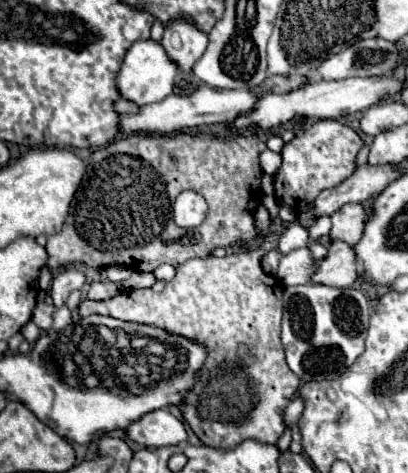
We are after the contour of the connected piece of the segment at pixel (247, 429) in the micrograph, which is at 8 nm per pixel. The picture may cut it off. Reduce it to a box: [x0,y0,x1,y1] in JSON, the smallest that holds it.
[78,231,300,449]

